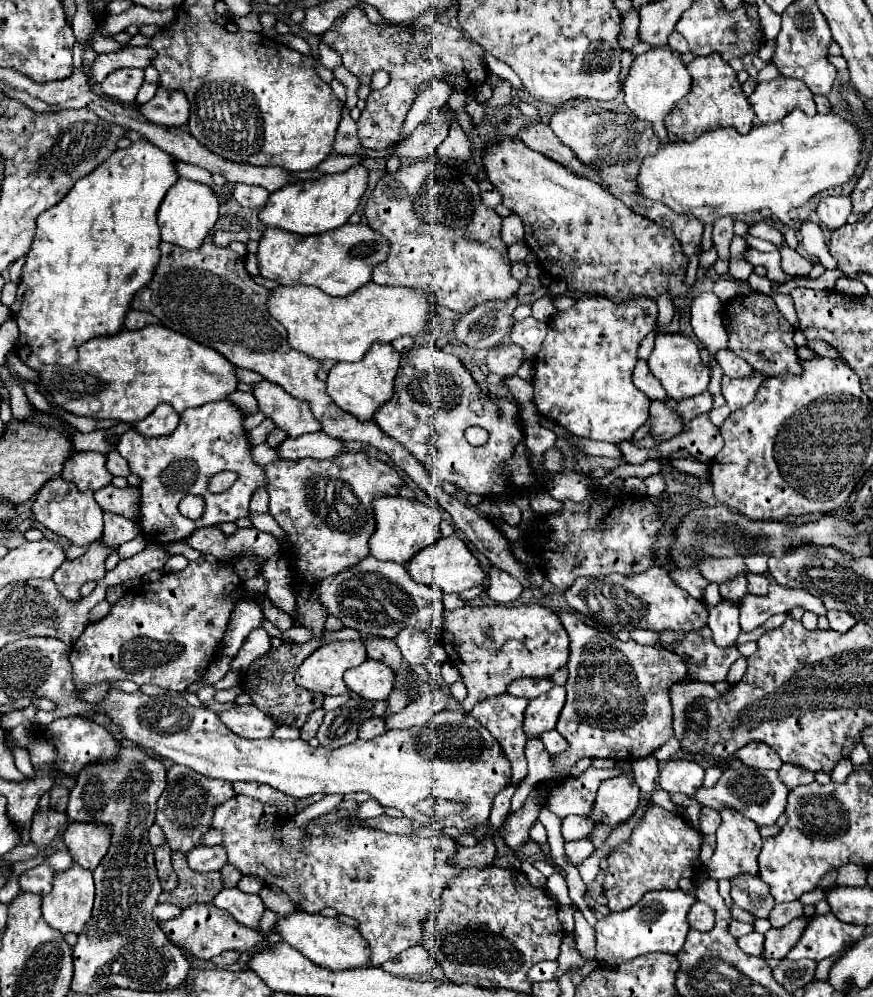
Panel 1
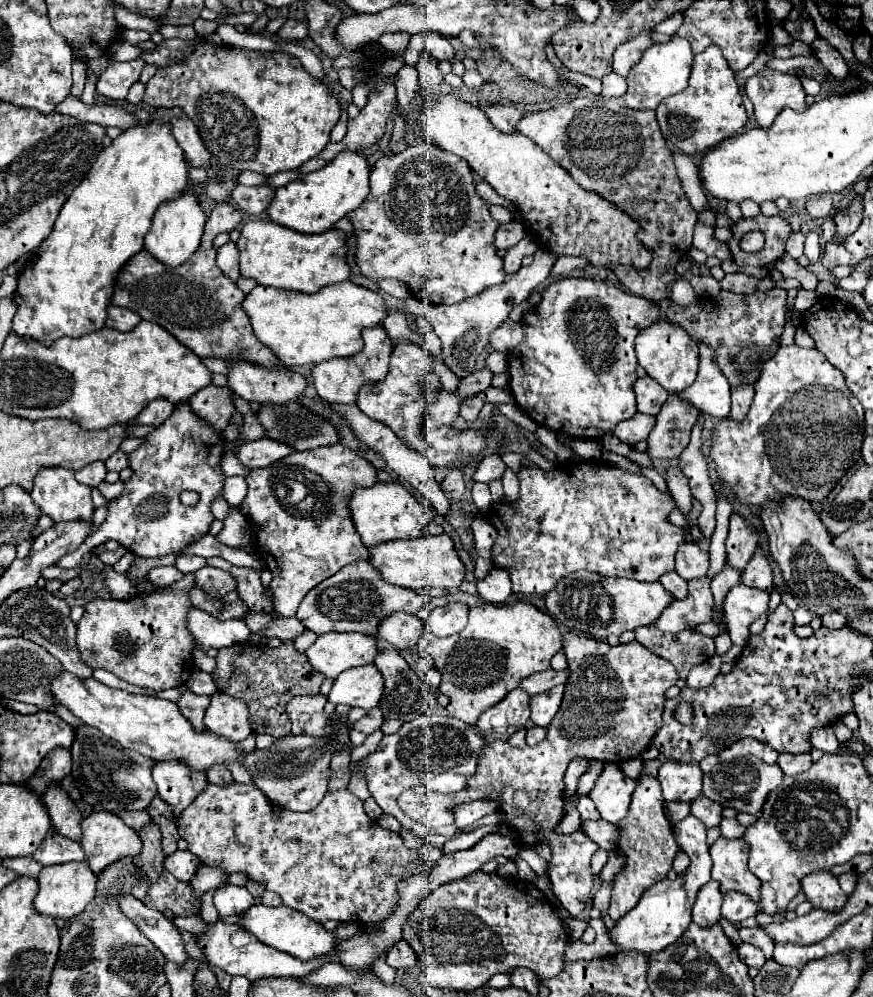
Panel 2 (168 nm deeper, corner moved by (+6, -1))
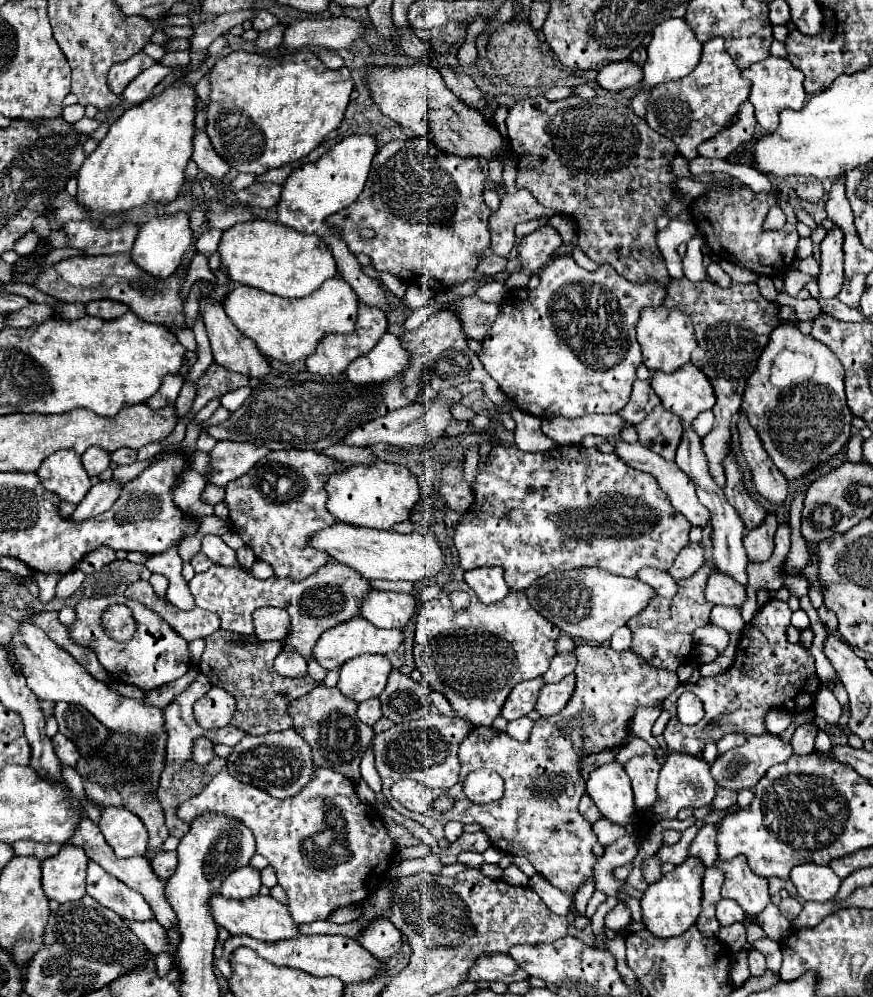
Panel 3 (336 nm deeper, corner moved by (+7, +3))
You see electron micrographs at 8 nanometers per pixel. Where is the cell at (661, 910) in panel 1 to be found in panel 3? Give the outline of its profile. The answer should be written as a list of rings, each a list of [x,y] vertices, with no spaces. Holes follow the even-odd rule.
[[[687,857],[685,863],[677,865],[671,873],[663,875],[661,881],[647,887],[641,899],[643,909],[643,925],[655,937],[675,937],[685,933],[691,925],[695,925],[701,913],[701,883],[703,883],[705,865],[697,857]]]

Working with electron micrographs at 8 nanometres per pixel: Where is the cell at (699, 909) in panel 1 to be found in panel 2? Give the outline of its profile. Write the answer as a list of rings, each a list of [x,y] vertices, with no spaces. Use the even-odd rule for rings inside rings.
[[[708,881],[702,891],[698,891],[694,911],[692,911],[692,921],[700,927],[712,927],[720,919],[720,907],[722,907],[722,891],[718,883]]]

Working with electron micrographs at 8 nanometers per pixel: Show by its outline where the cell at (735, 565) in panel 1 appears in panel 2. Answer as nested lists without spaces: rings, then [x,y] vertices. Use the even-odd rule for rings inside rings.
[[[684,543],[676,553],[676,573],[686,581],[702,577],[708,571],[708,561],[710,557],[696,543]]]

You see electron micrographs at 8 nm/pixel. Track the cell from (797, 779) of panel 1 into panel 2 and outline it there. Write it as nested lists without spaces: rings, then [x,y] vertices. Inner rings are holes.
[[[780,753],[780,757],[778,757],[778,765],[782,767],[782,771],[784,771],[786,775],[798,775],[798,773],[810,769],[812,759],[810,759],[810,753],[806,753],[806,755]]]

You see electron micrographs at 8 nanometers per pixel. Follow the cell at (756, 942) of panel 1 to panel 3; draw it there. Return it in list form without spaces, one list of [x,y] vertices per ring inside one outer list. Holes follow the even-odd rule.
[[[747,949],[747,963],[751,969],[751,975],[761,975],[765,971],[765,957],[757,949]]]

